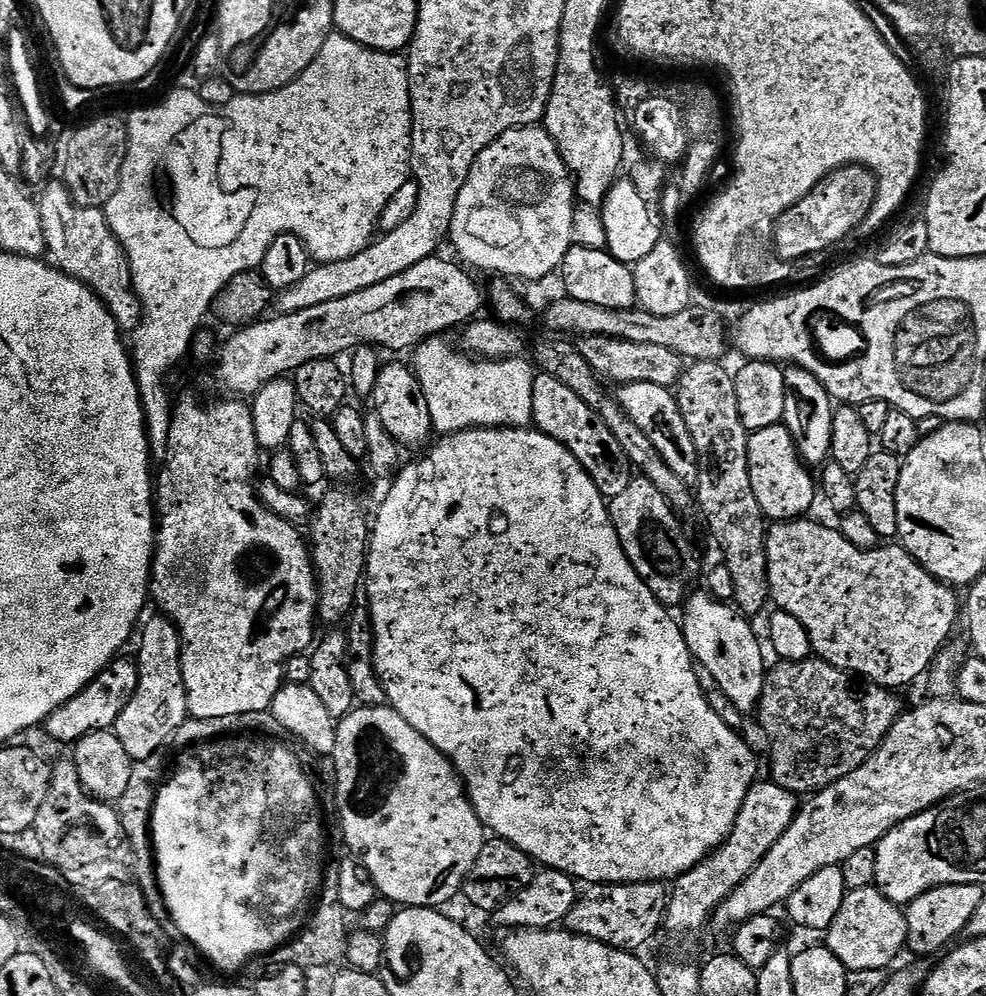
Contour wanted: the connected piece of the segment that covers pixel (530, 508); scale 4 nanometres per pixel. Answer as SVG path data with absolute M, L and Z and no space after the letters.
M532 426L526 428L471 428L465 432L453 432L445 435L441 440L444 440L441 444L433 443L423 453L425 456L421 460L416 460L413 464L405 463L401 467L391 481L391 484L393 483L392 489L385 494L384 501L381 502L376 516L374 512L374 519L370 524L366 565L366 592L368 588L366 607L372 616L372 629L374 630L374 658L372 659L374 670L378 674L388 704L398 714L402 714L402 718L406 718L406 722L410 722L410 726L414 726L414 730L418 730L418 734L422 734L429 740L447 760L452 761L453 766L456 767L456 775L463 780L468 799L472 801L474 810L485 829L493 837L518 846L518 850L522 850L532 857L537 865L543 866L545 869L553 868L559 872L565 872L577 882L585 880L588 886L659 884L675 881L676 877L681 876L694 866L698 866L698 862L702 862L712 855L718 846L722 846L722 842L726 842L730 830L734 830L738 810L742 810L742 802L746 802L746 794L757 779L756 756L752 753L751 746L740 737L741 733L737 729L726 726L726 722L722 722L722 718L718 718L718 714L714 714L706 693L702 687L698 686L698 681L694 676L692 652L686 646L683 627L678 623L677 617L675 620L668 613L671 611L661 604L660 599L650 590L650 586L646 586L646 582L642 582L642 578L626 558L626 554L622 550L622 542L612 525L612 515L608 512L605 496L600 493L598 486L594 486L590 474L586 474L586 470L578 462L578 458L574 458L574 454L570 454L570 450L566 450L566 446L562 446L562 442L554 442L554 438L550 438L546 433Z

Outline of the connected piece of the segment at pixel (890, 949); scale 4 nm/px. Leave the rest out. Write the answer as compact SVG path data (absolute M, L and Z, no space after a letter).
M873 886L854 890L844 897L838 918L828 928L826 946L849 972L888 970L905 951L908 943L908 917L901 905L887 900L880 889Z

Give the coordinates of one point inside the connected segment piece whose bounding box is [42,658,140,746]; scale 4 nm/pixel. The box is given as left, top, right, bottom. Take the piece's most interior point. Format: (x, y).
(95, 709)

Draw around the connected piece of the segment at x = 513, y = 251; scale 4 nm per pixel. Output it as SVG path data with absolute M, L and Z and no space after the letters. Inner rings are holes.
M539 125L515 128L512 131L507 131L506 134L500 135L490 146L486 146L486 150L482 150L482 154L478 154L478 158L474 162L474 166L470 170L470 174L466 178L462 190L458 194L458 202L454 206L450 244L453 244L460 251L461 258L459 257L459 259L465 265L473 264L473 266L468 265L473 269L481 268L484 272L496 272L492 274L500 278L513 278L512 276L517 276L520 280L540 280L543 276L550 275L555 268L557 271L563 265L568 251L574 247L572 231L574 230L574 210L577 206L578 199L573 189L573 178L548 132Z

